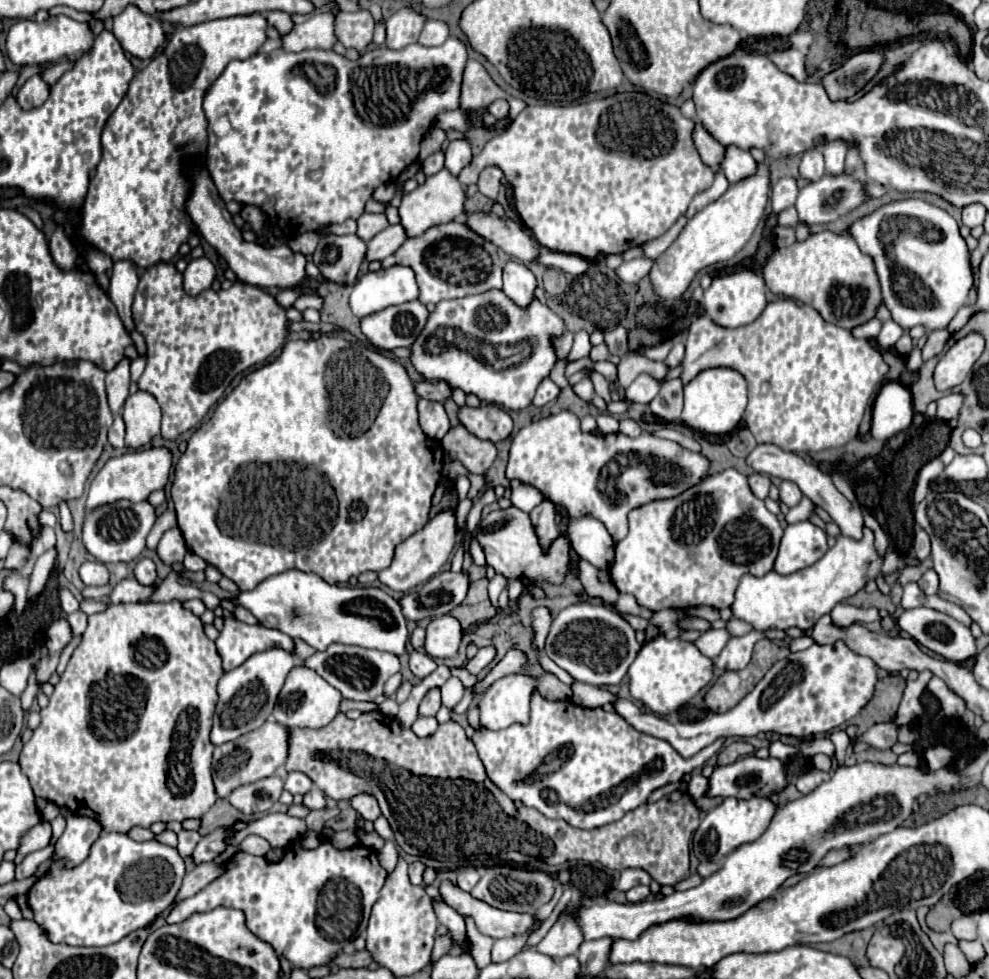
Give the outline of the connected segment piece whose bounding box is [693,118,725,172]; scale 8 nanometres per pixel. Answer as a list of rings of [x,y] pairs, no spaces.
[[[693,118],[695,128],[693,128],[693,142],[703,158],[705,164],[709,164],[715,172],[719,172],[719,162],[725,154],[725,146],[717,144],[717,140],[713,140],[713,136],[709,136],[709,132],[705,132],[705,128],[701,128],[701,122],[697,118]]]

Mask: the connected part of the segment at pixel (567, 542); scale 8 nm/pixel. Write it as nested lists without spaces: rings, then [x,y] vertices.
[[[517,506],[493,510],[485,516],[477,528],[477,542],[481,544],[487,564],[495,568],[497,574],[505,578],[527,578],[533,582],[549,582],[549,584],[563,584],[565,576],[569,574],[571,564],[571,538],[569,534],[557,536],[547,550],[541,550],[541,540],[535,534],[531,516]]]

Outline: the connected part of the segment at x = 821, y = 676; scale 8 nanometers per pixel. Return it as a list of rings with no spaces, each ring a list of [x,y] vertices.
[[[837,640],[837,644],[811,644],[807,650],[791,652],[787,658],[773,664],[761,682],[735,708],[723,714],[709,714],[696,722],[679,722],[675,718],[667,720],[657,714],[647,714],[629,700],[619,700],[615,708],[617,714],[637,730],[667,740],[681,756],[689,758],[719,738],[745,738],[757,736],[759,732],[775,732],[795,738],[827,734],[857,716],[871,700],[879,680],[877,670],[879,668],[873,660],[857,656],[857,652],[845,648],[845,644]]]

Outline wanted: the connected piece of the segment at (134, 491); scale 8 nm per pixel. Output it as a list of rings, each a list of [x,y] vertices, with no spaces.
[[[153,446],[147,450],[129,450],[121,456],[109,458],[107,464],[99,470],[95,480],[89,486],[87,492],[87,510],[101,506],[101,504],[111,504],[121,498],[127,498],[131,502],[143,502],[147,496],[155,490],[165,488],[169,482],[169,472],[171,472],[171,460],[173,454],[165,446]]]

